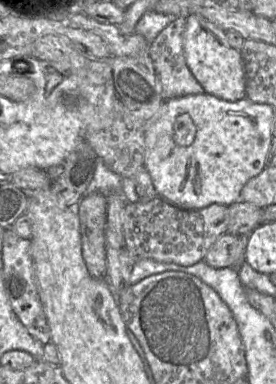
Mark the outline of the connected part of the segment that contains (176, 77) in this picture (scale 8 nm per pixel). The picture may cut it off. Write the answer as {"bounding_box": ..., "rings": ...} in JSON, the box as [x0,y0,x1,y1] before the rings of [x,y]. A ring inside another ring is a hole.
{"bounding_box":[149,17,204,100],"rings":[[[176,17],[149,46],[149,55],[165,100],[204,93],[191,73],[183,50],[186,18]]]}

